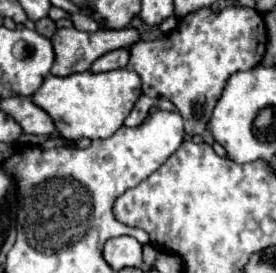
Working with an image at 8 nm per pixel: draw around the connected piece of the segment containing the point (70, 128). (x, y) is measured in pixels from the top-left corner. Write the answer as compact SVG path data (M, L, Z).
M125 68L111 72L79 72L67 78L47 76L43 86L33 94L33 102L55 120L57 132L67 140L109 138L121 126L141 96L141 78Z

